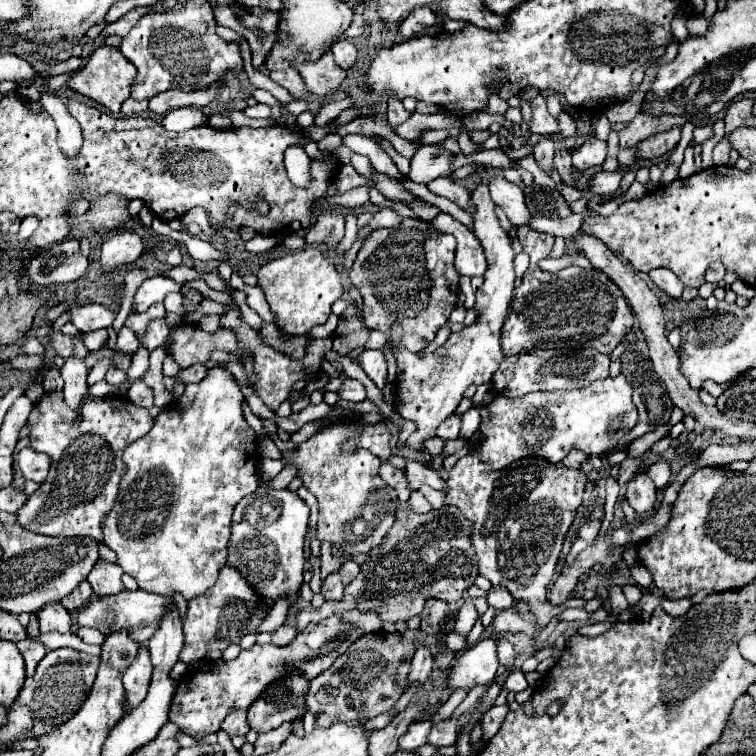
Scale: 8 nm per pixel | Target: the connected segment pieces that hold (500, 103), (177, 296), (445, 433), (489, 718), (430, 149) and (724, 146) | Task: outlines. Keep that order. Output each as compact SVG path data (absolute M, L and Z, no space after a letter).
M497 91L489 97L489 105L487 105L487 113L491 113L491 115L503 115L505 111L509 109L509 105L507 105L507 101L503 101L499 95L497 95Z
M173 292L169 293L164 301L163 304L165 306L165 309L168 312L176 313L179 316L184 315L183 311L183 295L181 292Z
M451 415L449 419L445 419L445 421L437 427L435 437L441 437L441 439L457 439L459 427L461 427L461 417Z
M497 705L484 714L480 723L484 731L482 741L487 742L496 735L508 712L507 705Z
M423 145L417 149L411 161L411 173L407 175L415 183L429 183L437 177L451 177L453 153L445 153L439 145Z
M719 143L715 149L713 149L713 161L715 165L727 165L729 161L729 151L731 151L731 143Z

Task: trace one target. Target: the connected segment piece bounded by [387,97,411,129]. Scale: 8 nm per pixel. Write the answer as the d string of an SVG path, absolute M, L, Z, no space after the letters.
M389 97L389 109L387 109L387 119L389 119L389 123L391 123L391 127L395 129L399 123L403 123L405 119L409 119L411 117L411 113L409 111L405 111L405 107L403 107L403 103L399 101L399 99L393 99L393 97Z

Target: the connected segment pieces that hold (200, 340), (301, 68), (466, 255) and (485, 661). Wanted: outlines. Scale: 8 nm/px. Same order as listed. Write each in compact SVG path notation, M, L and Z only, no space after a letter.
M181 321L179 325L171 327L169 337L169 353L181 369L187 369L195 363L207 363L213 351L225 351L241 359L247 371L247 381L253 385L253 361L245 359L245 355L237 351L237 335L233 329L219 327L215 333L205 333L197 323Z
M327 51L319 61L297 65L297 71L301 73L307 89L319 97L337 93L337 89L341 87L345 75L347 75L343 69L337 67L331 51Z
M439 213L435 219L429 221L431 227L445 227L445 233L451 233L457 239L457 253L455 253L455 269L461 275L475 277L483 275L487 261L479 239L457 219L447 213Z
M481 639L479 643L475 643L451 667L447 689L471 691L477 685L491 685L499 665L495 655L497 655L495 639Z

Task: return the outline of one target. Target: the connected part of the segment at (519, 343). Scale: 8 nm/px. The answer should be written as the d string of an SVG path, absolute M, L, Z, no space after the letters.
M519 227L517 239L531 257L531 265L521 277L521 285L515 289L515 299L501 331L503 355L509 357L527 349L563 349L569 347L569 343L571 347L593 347L609 355L633 325L633 313L621 289L597 269L567 267L553 275L541 271L537 261L551 253L553 235Z

